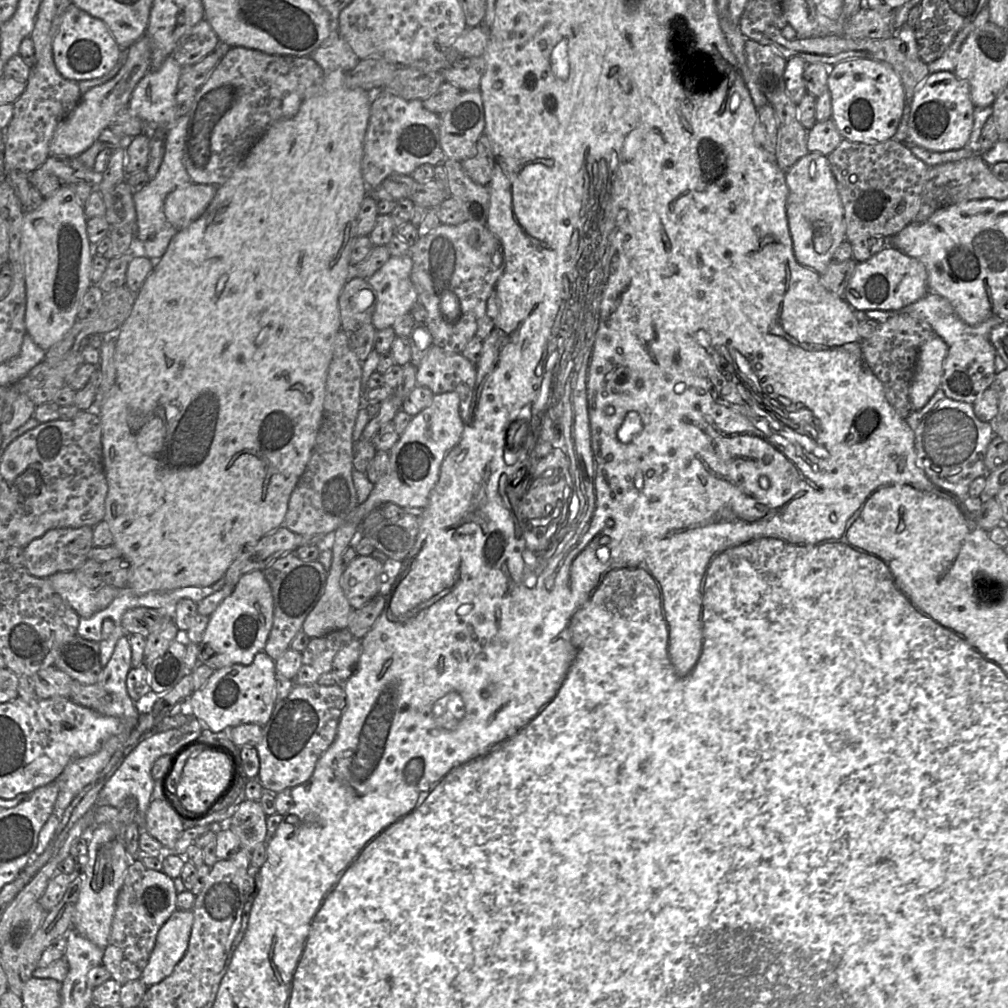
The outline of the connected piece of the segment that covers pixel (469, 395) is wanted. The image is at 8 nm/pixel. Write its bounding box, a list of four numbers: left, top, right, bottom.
[417,344,477,422]

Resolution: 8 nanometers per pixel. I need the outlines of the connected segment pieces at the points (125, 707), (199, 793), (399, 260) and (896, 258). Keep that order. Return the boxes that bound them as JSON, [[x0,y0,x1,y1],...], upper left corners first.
[[96,635,148,733],[177,751,231,811],[368,255,418,330],[843,245,929,311]]

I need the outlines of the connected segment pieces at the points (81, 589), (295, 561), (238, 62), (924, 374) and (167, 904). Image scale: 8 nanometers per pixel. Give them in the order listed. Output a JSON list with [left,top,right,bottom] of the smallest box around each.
[[47,571,96,617],[263,552,328,661],[184,47,324,186],[910,335,949,411],[102,858,178,985]]

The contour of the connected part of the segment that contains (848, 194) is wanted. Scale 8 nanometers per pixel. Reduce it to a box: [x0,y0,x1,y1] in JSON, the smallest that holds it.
[826,138,929,241]

